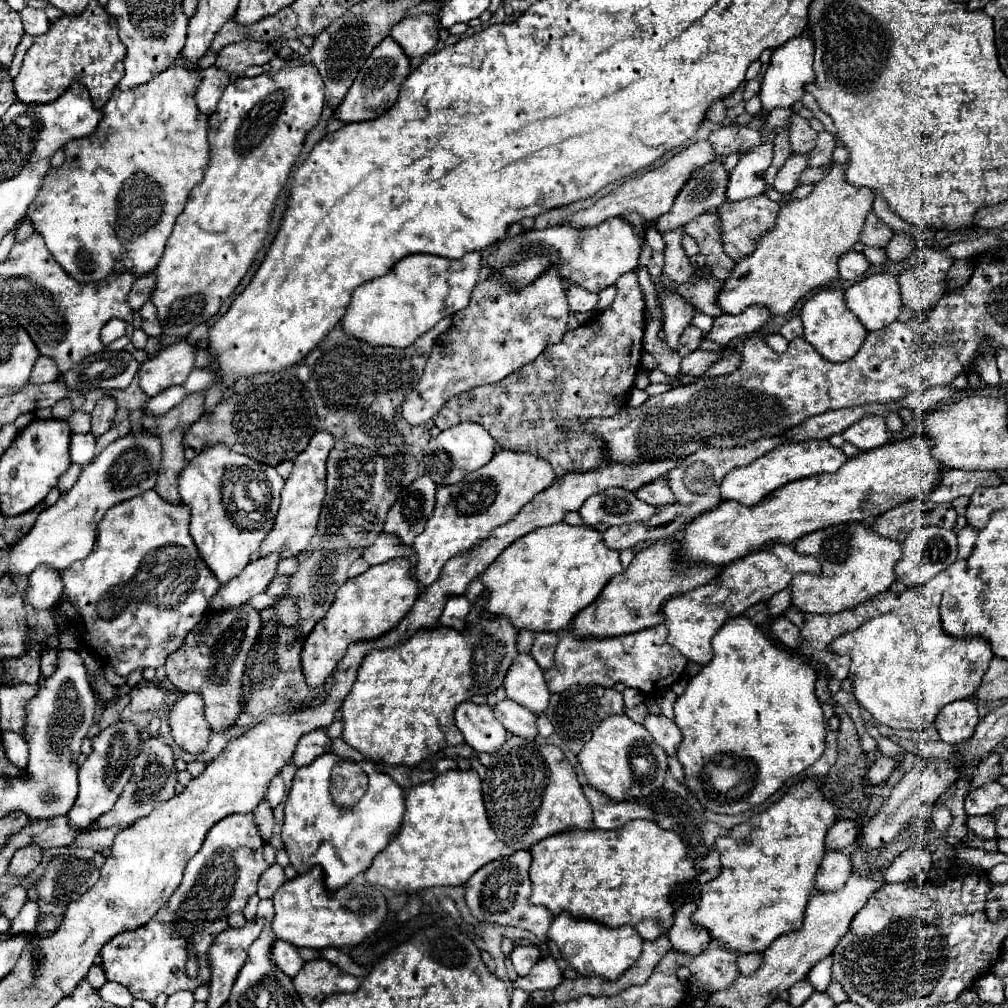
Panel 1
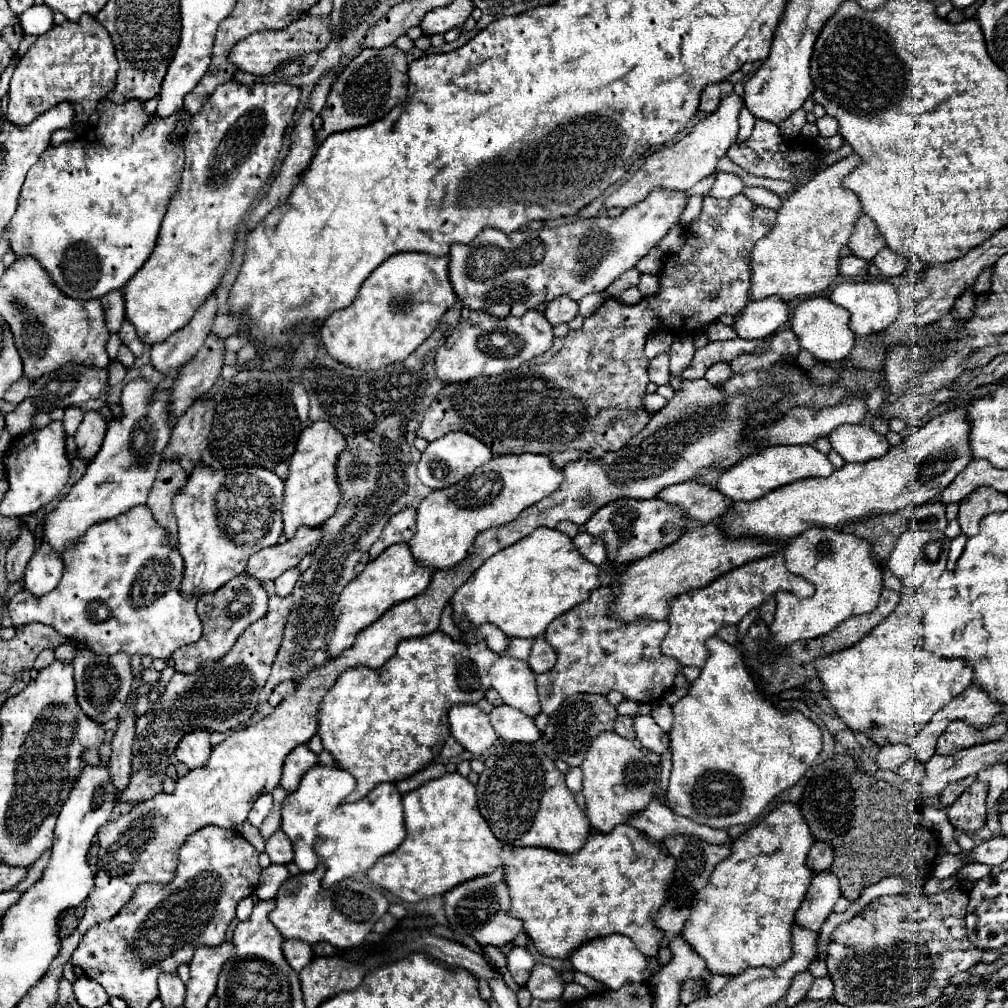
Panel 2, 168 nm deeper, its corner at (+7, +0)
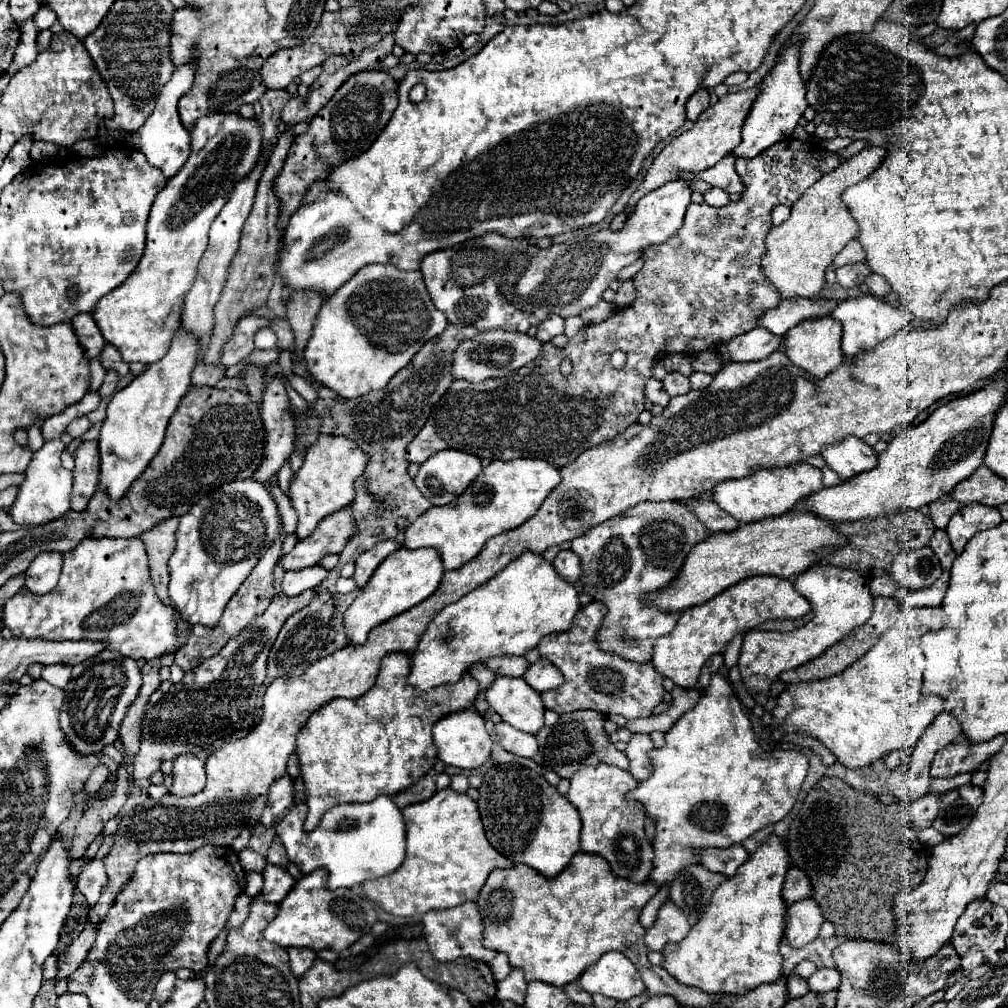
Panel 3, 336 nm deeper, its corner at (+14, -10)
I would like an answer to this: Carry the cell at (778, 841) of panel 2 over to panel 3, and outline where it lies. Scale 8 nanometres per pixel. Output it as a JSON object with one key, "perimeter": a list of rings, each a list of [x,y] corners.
{"perimeter":[[[769,836],[755,854],[749,856],[749,862],[741,864],[733,878],[727,878],[709,902],[701,922],[697,922],[681,942],[669,942],[663,950],[661,968],[665,968],[677,982],[685,986],[699,988],[705,994],[739,994],[757,988],[759,984],[775,982],[781,976],[781,954],[779,942],[785,930],[785,900],[781,898],[781,886],[789,868],[789,854],[785,854],[785,844],[777,836]]]}

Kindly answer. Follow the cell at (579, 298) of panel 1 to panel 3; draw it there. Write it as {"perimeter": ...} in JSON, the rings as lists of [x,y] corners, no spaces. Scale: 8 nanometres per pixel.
{"perimeter":[[[549,316],[539,324],[535,338],[539,342],[551,342],[559,334],[563,334],[563,318],[561,316]]]}

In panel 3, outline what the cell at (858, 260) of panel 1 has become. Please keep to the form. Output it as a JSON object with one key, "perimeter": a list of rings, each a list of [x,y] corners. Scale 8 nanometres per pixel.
{"perimeter":[[[857,262],[857,264],[847,264],[847,266],[841,266],[837,270],[837,282],[843,286],[843,288],[855,288],[859,284],[865,282],[865,278],[871,274],[869,266],[865,262]]]}

